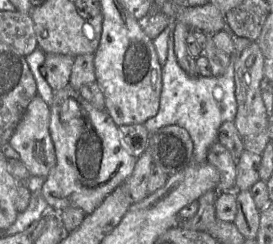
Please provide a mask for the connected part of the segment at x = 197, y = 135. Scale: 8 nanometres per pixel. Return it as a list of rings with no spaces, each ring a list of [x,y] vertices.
[[[176,20],[168,23],[169,40],[168,55],[162,66],[162,91],[157,114],[145,121],[144,126],[151,135],[158,129],[168,125],[178,125],[188,131],[193,141],[192,163],[196,165],[207,163],[208,151],[213,143],[218,141],[220,126],[226,121],[234,121],[237,113],[237,101],[235,97],[235,62],[241,52],[252,42],[245,37],[235,35],[226,24],[224,29],[233,39],[236,52],[230,56],[230,62],[224,74],[214,76],[190,76],[178,64],[174,52],[174,32]]]

